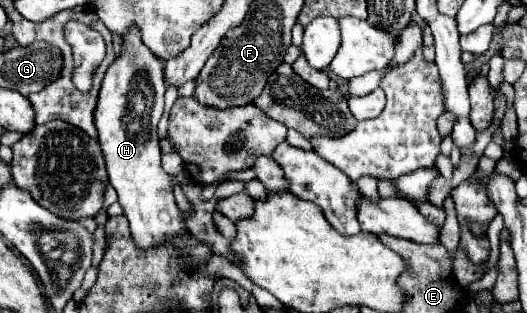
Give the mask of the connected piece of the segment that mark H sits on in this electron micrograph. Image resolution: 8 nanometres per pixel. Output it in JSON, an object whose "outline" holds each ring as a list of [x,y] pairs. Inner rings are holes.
{"outline":[[[129,27],[119,57],[109,65],[103,77],[95,107],[95,127],[99,131],[109,183],[119,195],[119,205],[129,221],[133,243],[141,251],[191,237],[173,197],[173,183],[185,183],[187,177],[180,174],[171,177],[161,169],[157,123],[163,115],[165,89],[163,61],[147,51],[145,43],[141,43],[141,35],[137,35],[137,27]]]}

